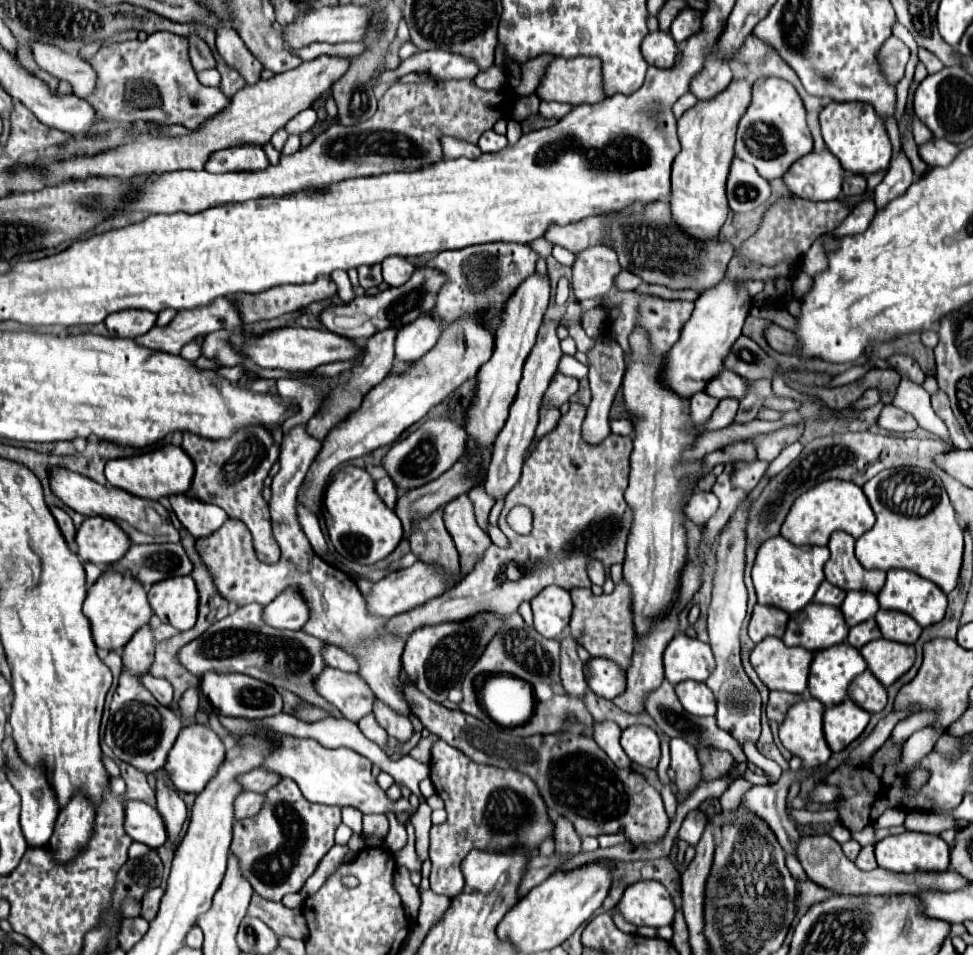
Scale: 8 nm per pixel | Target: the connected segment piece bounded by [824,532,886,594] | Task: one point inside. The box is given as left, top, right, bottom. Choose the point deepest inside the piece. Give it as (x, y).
(843, 570)

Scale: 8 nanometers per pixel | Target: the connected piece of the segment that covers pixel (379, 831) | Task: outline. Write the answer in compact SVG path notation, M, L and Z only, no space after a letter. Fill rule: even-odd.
M368 814L368 816L364 816L362 834L364 836L386 838L386 834L388 834L388 818L384 814Z

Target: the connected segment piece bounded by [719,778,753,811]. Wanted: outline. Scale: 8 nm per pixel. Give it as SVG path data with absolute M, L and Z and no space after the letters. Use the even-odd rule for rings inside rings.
M742 778L734 781L719 799L722 808L730 811L730 806L738 806L745 792L752 786L753 784Z

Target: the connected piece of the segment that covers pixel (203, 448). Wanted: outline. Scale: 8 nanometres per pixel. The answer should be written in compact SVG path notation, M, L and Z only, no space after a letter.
M248 426L236 432L228 440L214 442L186 432L182 448L186 450L186 454L192 458L196 466L192 486L186 494L190 498L216 504L222 510L226 510L230 518L242 520L252 534L256 556L266 564L278 562L280 550L272 536L268 504L260 494L264 488L264 478L268 476L272 464L278 460L278 454L280 454L280 446L272 440L272 434L262 426Z

